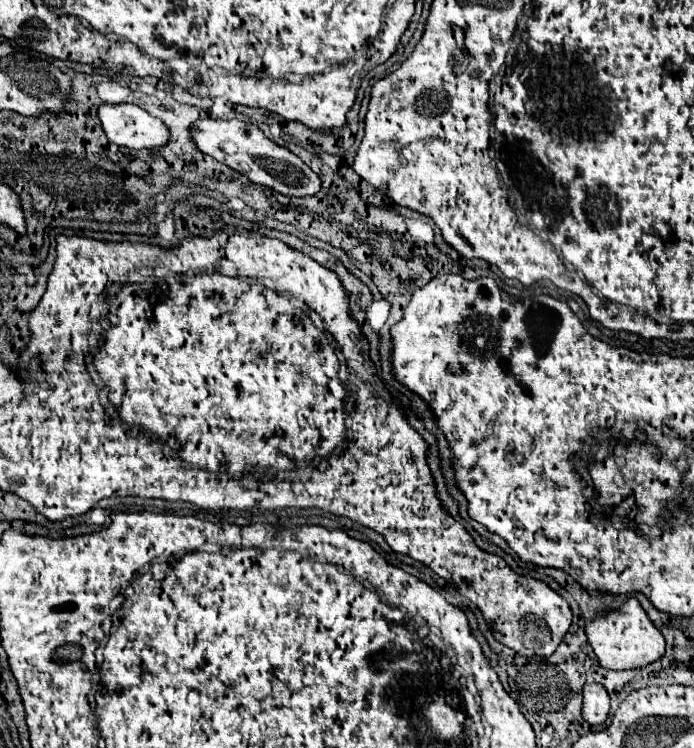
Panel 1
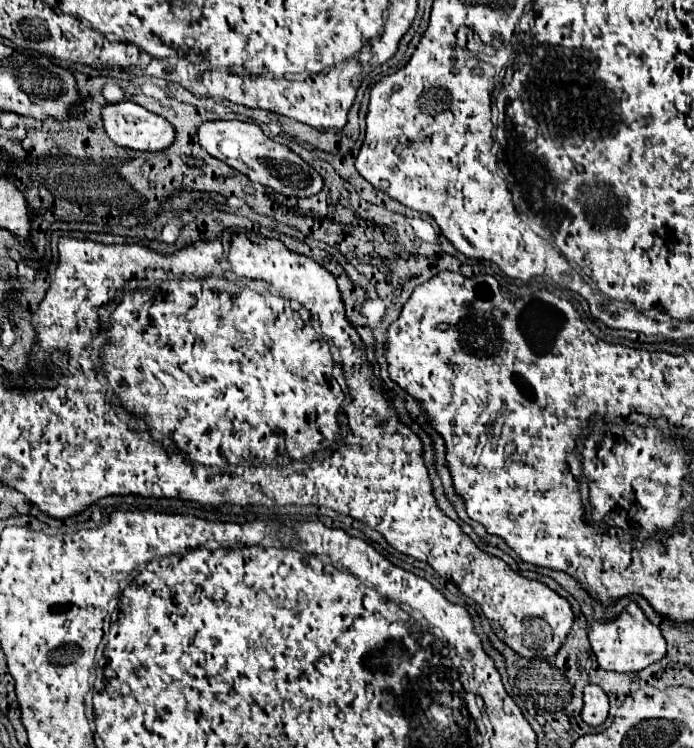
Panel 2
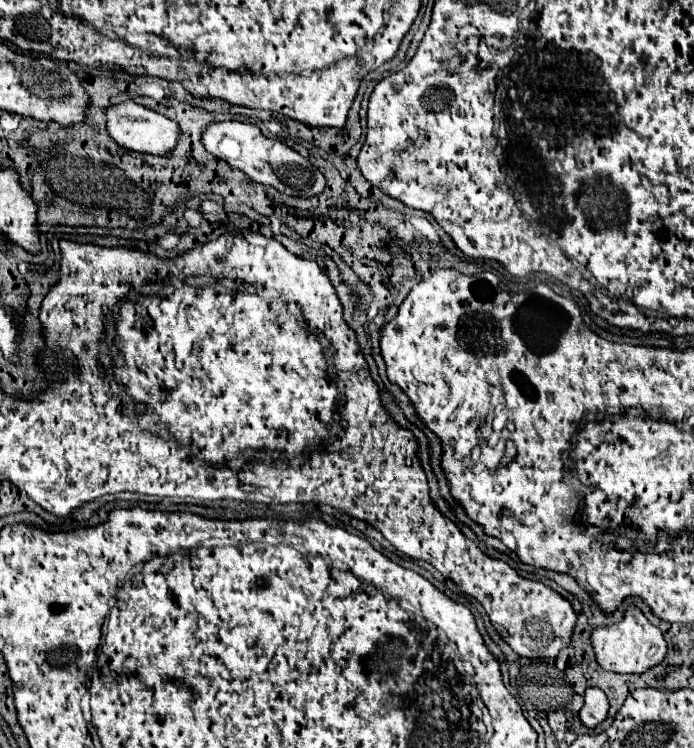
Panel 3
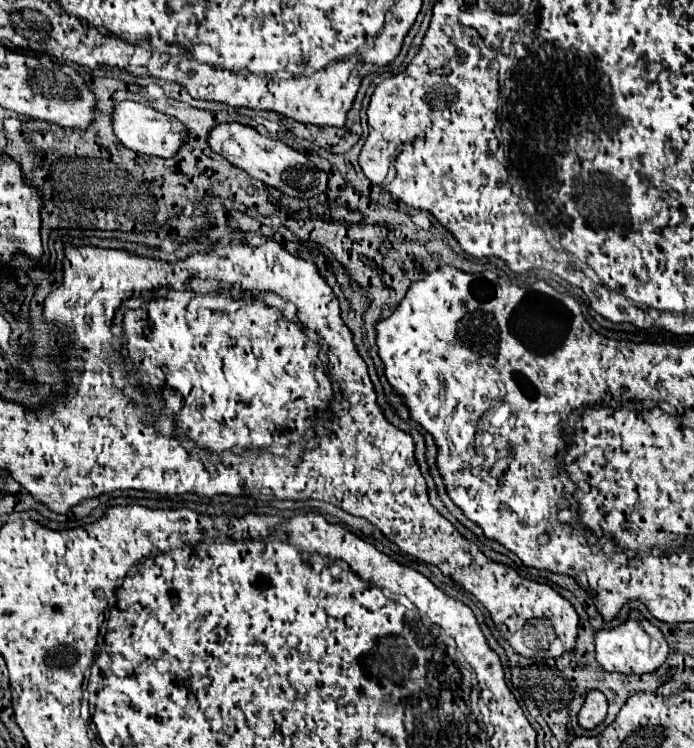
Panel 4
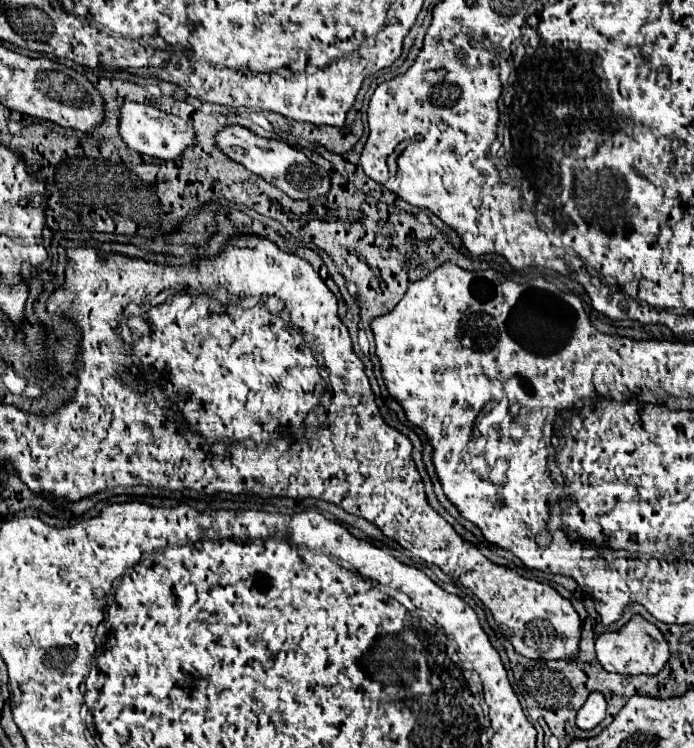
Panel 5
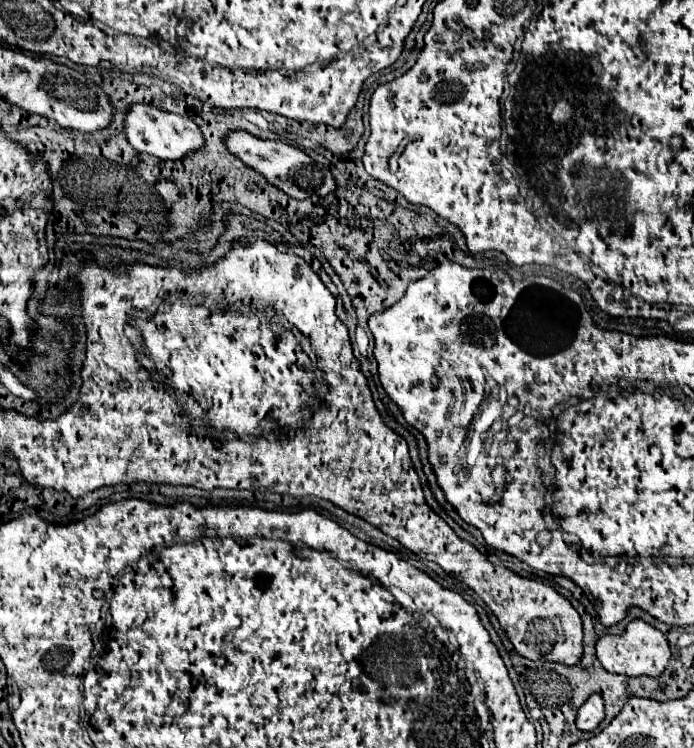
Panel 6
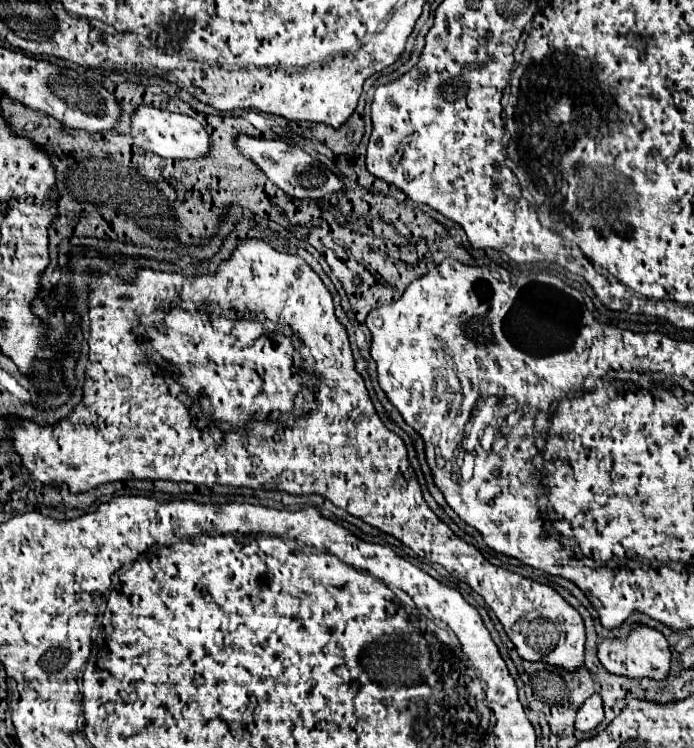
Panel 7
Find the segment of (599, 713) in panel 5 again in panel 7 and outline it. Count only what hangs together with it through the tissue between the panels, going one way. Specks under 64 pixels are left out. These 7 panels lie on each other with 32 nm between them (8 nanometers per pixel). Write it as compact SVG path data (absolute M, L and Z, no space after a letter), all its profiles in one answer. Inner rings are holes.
M590 696L578 710L576 714L576 728L580 732L590 732L594 730L600 722L604 720L604 706L602 706L602 700L600 696Z

